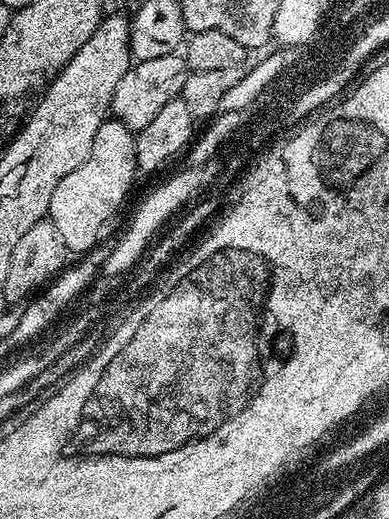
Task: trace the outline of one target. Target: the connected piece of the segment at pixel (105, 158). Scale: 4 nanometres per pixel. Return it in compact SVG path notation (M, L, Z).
M106 120L99 132L95 132L95 141L91 152L75 172L67 172L55 188L49 205L48 221L59 228L59 236L74 255L89 250L101 238L105 225L117 214L117 209L125 202L129 189L133 186L133 177L138 177L134 131L122 122Z

